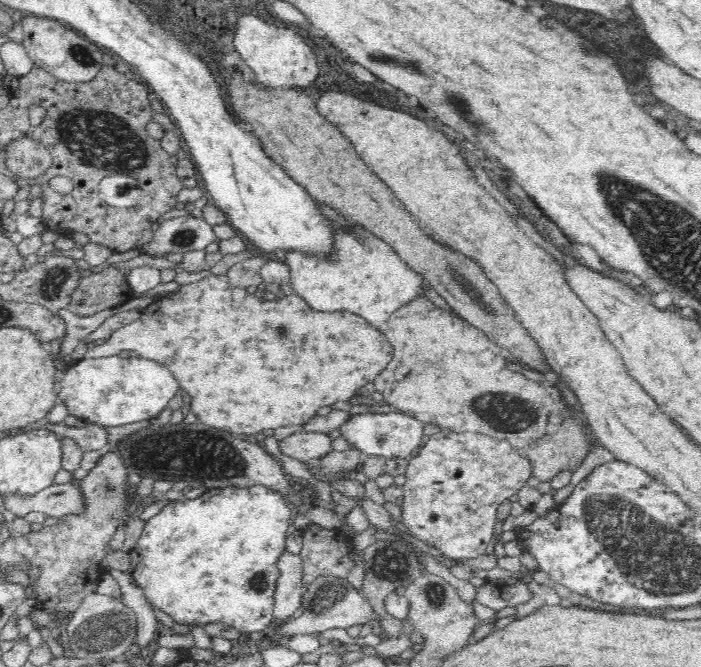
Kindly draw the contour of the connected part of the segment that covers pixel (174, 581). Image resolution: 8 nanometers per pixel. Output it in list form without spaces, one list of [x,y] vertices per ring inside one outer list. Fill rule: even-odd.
[[[256,484],[254,486],[247,486],[240,488],[238,486],[227,486],[225,488],[208,488],[198,498],[184,498],[182,500],[169,500],[160,508],[158,514],[154,514],[152,518],[145,520],[144,527],[142,528],[142,533],[140,537],[137,538],[137,543],[134,548],[129,550],[128,554],[131,561],[131,574],[134,582],[140,585],[143,590],[144,596],[148,602],[151,601],[158,609],[164,611],[164,613],[169,614],[178,623],[193,623],[205,626],[207,623],[224,622],[227,625],[235,627],[240,630],[244,635],[262,630],[267,631],[268,627],[273,626],[277,622],[273,616],[273,600],[272,600],[272,590],[274,590],[274,580],[276,580],[276,556],[285,549],[285,537],[288,532],[292,529],[293,521],[295,520],[295,511],[291,507],[290,503],[286,498],[278,493],[277,490],[272,490],[269,486],[265,484]]]

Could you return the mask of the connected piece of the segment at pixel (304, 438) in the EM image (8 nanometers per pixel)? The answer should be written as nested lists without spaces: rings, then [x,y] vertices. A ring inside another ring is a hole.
[[[295,432],[279,442],[282,453],[306,462],[309,459],[321,458],[332,450],[332,438],[328,432]]]

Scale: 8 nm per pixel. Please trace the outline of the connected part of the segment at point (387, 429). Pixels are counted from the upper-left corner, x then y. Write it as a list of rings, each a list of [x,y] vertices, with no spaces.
[[[392,411],[382,414],[351,415],[341,426],[342,436],[362,454],[381,455],[385,460],[395,457],[408,458],[423,440],[423,423],[407,413]]]

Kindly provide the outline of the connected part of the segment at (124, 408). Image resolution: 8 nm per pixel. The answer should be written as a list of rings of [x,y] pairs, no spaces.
[[[123,355],[74,361],[61,375],[62,378],[56,380],[57,392],[54,404],[64,407],[64,411],[70,416],[76,416],[87,422],[99,422],[106,427],[120,427],[130,423],[139,424],[151,417],[156,417],[174,397],[176,388],[179,386],[172,373],[162,364],[138,357],[124,358]]]

